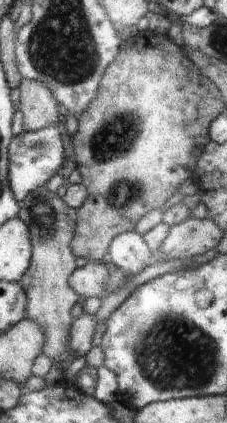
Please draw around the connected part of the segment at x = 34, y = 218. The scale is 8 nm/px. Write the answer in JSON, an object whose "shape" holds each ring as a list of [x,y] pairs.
{"shape":[[[47,186],[37,188],[20,202],[18,217],[27,224],[31,236],[31,264],[27,272],[18,280],[27,296],[25,319],[45,326],[45,344],[43,354],[51,360],[61,362],[67,367],[72,361],[67,354],[69,350],[69,328],[72,324],[71,308],[81,298],[69,286],[69,276],[76,269],[76,256],[71,252],[71,241],[74,238],[77,211],[67,206],[58,193],[47,190]]]}

